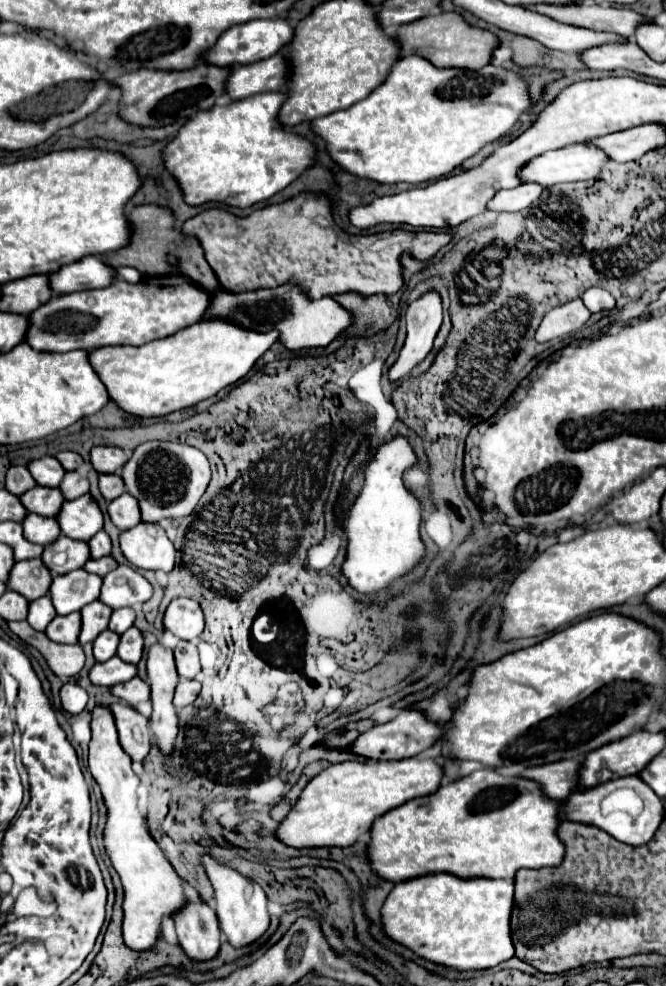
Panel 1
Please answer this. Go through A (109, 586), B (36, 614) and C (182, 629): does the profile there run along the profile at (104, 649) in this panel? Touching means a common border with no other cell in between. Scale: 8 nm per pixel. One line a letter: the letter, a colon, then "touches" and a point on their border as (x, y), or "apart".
A: apart
B: apart
C: apart

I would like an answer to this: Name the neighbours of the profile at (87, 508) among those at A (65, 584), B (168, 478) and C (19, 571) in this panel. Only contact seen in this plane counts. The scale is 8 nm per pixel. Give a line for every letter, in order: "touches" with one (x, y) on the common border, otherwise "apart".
A: apart
B: apart
C: apart

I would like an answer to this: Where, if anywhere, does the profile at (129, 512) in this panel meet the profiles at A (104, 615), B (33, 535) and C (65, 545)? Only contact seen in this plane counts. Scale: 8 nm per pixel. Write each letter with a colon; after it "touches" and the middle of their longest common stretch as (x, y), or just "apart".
A: apart
B: apart
C: apart

